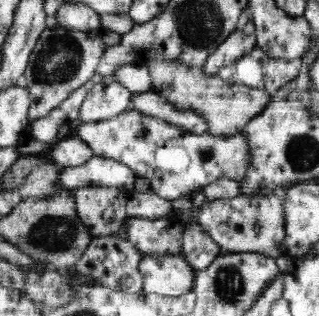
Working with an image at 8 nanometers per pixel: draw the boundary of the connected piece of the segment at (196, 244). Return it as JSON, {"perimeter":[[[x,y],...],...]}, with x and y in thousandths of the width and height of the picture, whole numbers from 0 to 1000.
{"perimeter":[[[592,718],[592,731],[561,753],[564,807],[611,858],[649,851],[668,820],[687,807],[693,785],[621,718]]]}

